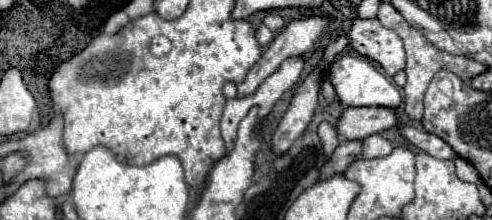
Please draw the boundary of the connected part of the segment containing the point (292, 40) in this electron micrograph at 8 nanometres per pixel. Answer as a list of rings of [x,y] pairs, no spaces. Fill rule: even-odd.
[[[309,17],[309,19],[293,21],[281,33],[277,33],[273,43],[267,47],[267,51],[249,71],[245,81],[237,85],[239,97],[251,95],[285,59],[307,53],[315,45],[321,29],[327,27],[327,23],[329,17]]]

